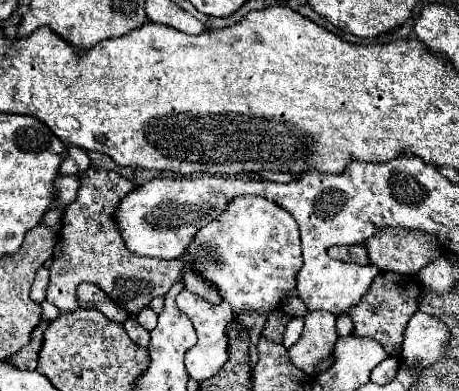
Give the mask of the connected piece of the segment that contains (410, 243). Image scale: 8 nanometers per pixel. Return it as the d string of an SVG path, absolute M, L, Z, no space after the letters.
M382 229L366 241L370 263L382 271L418 273L424 265L442 255L434 235L408 229Z

